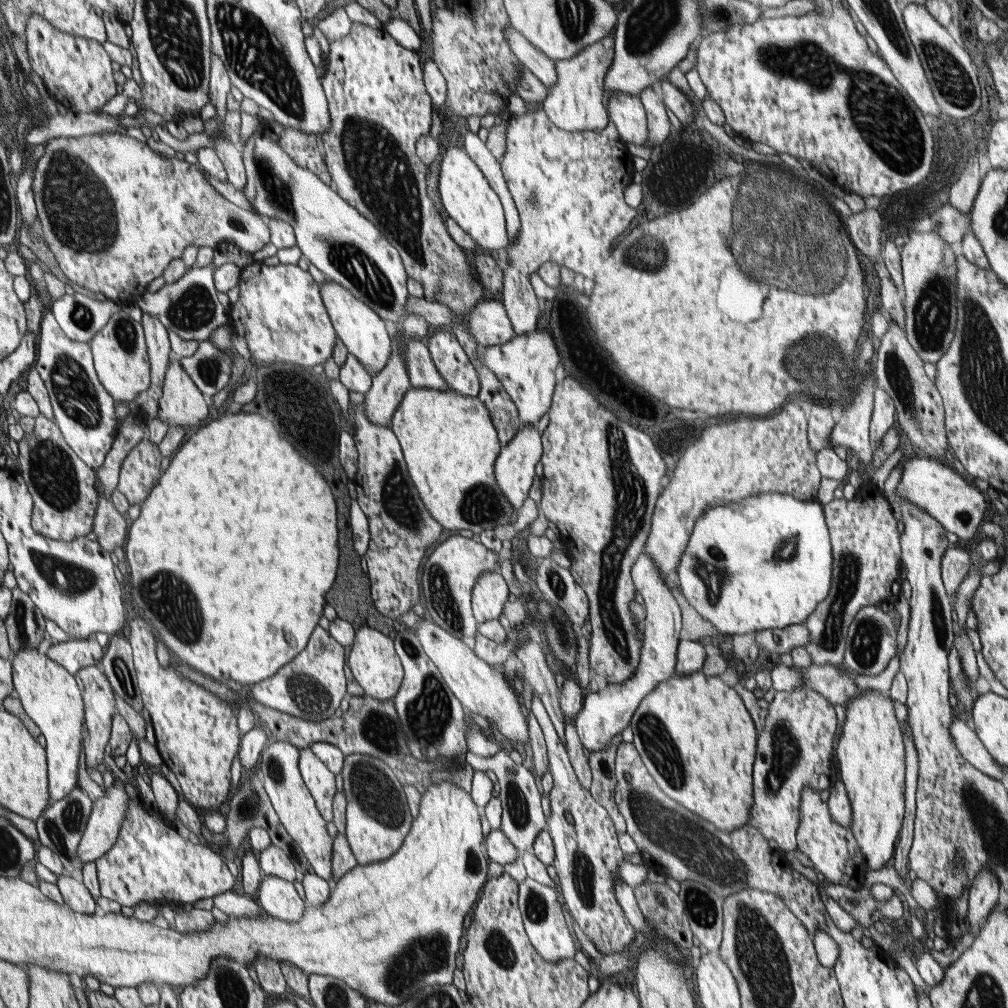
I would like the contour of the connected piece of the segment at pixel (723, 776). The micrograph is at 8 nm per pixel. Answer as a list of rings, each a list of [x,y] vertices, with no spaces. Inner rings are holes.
[[[693,672],[689,676],[671,674],[671,678],[659,680],[655,688],[641,698],[629,718],[629,728],[633,732],[631,746],[637,750],[647,774],[653,776],[653,782],[661,788],[661,792],[665,792],[681,808],[691,810],[691,814],[727,834],[751,824],[751,764],[757,732],[741,696],[733,688],[723,684],[717,676],[705,676],[703,672]]]

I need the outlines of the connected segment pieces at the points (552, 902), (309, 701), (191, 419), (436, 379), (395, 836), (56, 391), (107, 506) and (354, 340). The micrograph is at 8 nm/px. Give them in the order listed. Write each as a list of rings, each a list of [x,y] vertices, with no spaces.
[[[521,880],[519,882],[519,912],[523,918],[523,928],[525,934],[535,948],[535,952],[547,962],[547,964],[557,964],[559,960],[573,960],[577,952],[577,942],[571,932],[571,926],[567,922],[563,904],[559,904],[555,892],[543,884],[537,884],[535,880]]]
[[[315,626],[311,638],[307,640],[307,646],[285,666],[277,670],[271,678],[265,678],[261,682],[255,682],[247,686],[245,690],[253,700],[267,708],[275,708],[279,712],[297,716],[307,722],[327,720],[335,714],[335,708],[339,708],[339,700],[347,696],[345,692],[345,676],[343,676],[343,658],[345,650],[329,630],[323,630]]]
[[[171,354],[165,372],[163,396],[159,402],[161,412],[157,412],[157,420],[167,422],[169,426],[187,424],[187,430],[193,432],[195,428],[199,428],[199,422],[207,416],[207,406],[199,392],[201,390],[195,388],[191,376],[185,374],[185,368],[181,366],[179,358]]]
[[[411,340],[403,348],[405,364],[407,364],[407,374],[411,388],[429,388],[429,390],[439,390],[447,392],[449,384],[433,364],[429,348],[425,348],[419,340]]]
[[[347,754],[341,764],[341,782],[345,794],[345,838],[357,860],[357,866],[367,866],[371,862],[387,860],[401,846],[413,824],[407,800],[403,796],[403,786],[393,776],[379,758],[365,754]]]
[[[49,312],[43,314],[39,332],[41,336],[37,338],[37,358],[31,366],[45,382],[55,424],[61,430],[69,448],[89,468],[97,470],[103,462],[105,452],[113,446],[119,428],[119,420],[113,414],[113,396],[109,396],[107,388],[101,384],[95,372],[93,352],[89,344],[75,342],[73,338],[65,336],[65,330],[61,330],[59,322],[53,320]]]
[[[101,498],[97,514],[95,514],[95,524],[93,532],[97,534],[97,544],[105,548],[105,552],[113,552],[115,546],[121,546],[127,538],[127,524],[121,512],[113,506],[113,502],[107,502]]]
[[[323,280],[323,284],[321,284],[321,300],[323,300],[325,308],[329,310],[333,328],[337,330],[337,338],[345,346],[345,350],[349,350],[349,354],[359,358],[359,362],[367,368],[367,372],[371,376],[377,374],[391,356],[389,336],[385,332],[381,316],[377,312],[369,310],[369,306],[365,306],[365,302],[359,302],[357,298],[353,298],[353,294],[349,294],[347,288],[341,288],[339,284],[329,282],[329,280]]]

